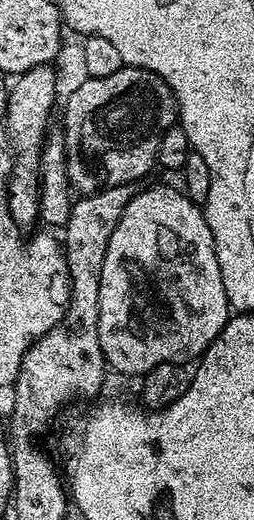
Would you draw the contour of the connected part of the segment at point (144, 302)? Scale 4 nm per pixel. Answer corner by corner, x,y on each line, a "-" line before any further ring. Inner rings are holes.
156,184
153,188
144,188
135,193
132,201
122,210
122,218
118,226
114,226
114,234
110,234
110,246
106,246
106,258
102,262
102,286
98,286
98,342
102,346
105,365
124,376
142,378
154,366
163,364
187,365
188,360
195,361
218,338
222,326
226,326
230,315
230,305
226,298
226,286
222,284
222,270
218,270
218,254
214,250
214,232
206,226
203,207
195,204
187,192
179,187
167,188
164,184

